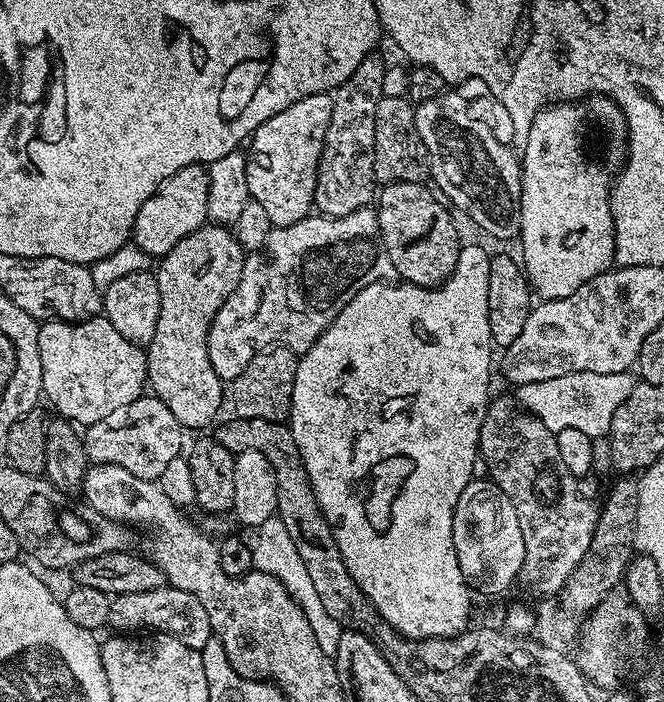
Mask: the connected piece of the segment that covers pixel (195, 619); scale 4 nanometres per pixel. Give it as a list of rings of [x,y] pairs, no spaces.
[[[165,586],[158,590],[142,590],[142,594],[122,594],[111,597],[110,618],[108,624],[117,633],[136,634],[139,628],[148,628],[149,633],[165,632],[176,636],[186,646],[202,649],[206,642],[213,639],[210,617],[194,594],[186,594],[186,590],[178,590],[171,586]]]

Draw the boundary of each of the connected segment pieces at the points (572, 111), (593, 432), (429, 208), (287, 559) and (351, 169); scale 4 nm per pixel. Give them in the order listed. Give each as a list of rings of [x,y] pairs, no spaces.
[[[588,94],[578,100],[561,100],[540,109],[522,148],[522,222],[518,237],[518,245],[524,251],[522,267],[533,293],[541,301],[566,298],[590,278],[613,267],[616,247],[610,198],[614,180],[604,168],[619,170],[624,167],[628,158],[628,123],[624,111],[608,96]]]
[[[631,371],[618,374],[594,374],[593,372],[571,372],[558,378],[546,378],[546,382],[530,382],[521,384],[515,389],[514,399],[524,411],[537,416],[552,433],[562,430],[582,430],[587,436],[607,436],[611,433],[614,414],[618,414],[618,406],[630,398],[630,390],[638,383],[637,377]]]
[[[414,182],[383,185],[378,192],[380,208],[377,207],[375,213],[380,240],[390,262],[394,262],[396,276],[420,288],[434,288],[449,280],[458,266],[462,239],[445,201],[431,187],[424,187],[428,186]]]
[[[279,515],[271,516],[266,522],[262,522],[259,528],[255,529],[256,540],[251,541],[252,545],[252,566],[257,572],[265,572],[274,578],[278,578],[286,586],[286,590],[300,604],[301,610],[308,616],[310,626],[314,634],[320,639],[322,650],[329,654],[335,653],[340,641],[341,627],[322,606],[320,595],[315,590],[310,573],[306,571],[306,562],[302,562],[298,554],[298,546],[294,546],[294,538],[282,526]]]
[[[376,54],[365,56],[362,62],[358,62],[358,70],[354,70],[354,74],[350,74],[350,78],[346,78],[346,82],[342,82],[342,86],[335,89],[332,96],[330,126],[326,130],[320,169],[316,175],[314,208],[321,216],[354,214],[354,210],[369,207],[377,195],[378,181],[374,170],[374,146],[376,145],[374,134],[376,133],[378,102],[385,96],[382,90],[382,78],[386,67],[385,61],[380,61],[378,57],[379,55]]]

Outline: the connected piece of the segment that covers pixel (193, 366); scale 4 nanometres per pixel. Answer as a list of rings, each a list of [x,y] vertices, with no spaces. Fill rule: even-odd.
[[[215,222],[204,223],[200,229],[182,238],[172,250],[159,257],[160,268],[157,267],[155,273],[158,278],[158,294],[162,294],[162,310],[158,314],[158,330],[154,330],[154,338],[146,345],[148,384],[151,395],[170,406],[170,414],[178,418],[180,427],[185,430],[206,427],[219,414],[220,407],[223,404],[225,407],[226,384],[218,378],[218,374],[214,374],[214,366],[210,366],[208,335],[214,314],[222,310],[222,302],[226,302],[226,298],[234,294],[238,278],[242,278],[245,259],[246,251],[233,233],[225,225]]]

